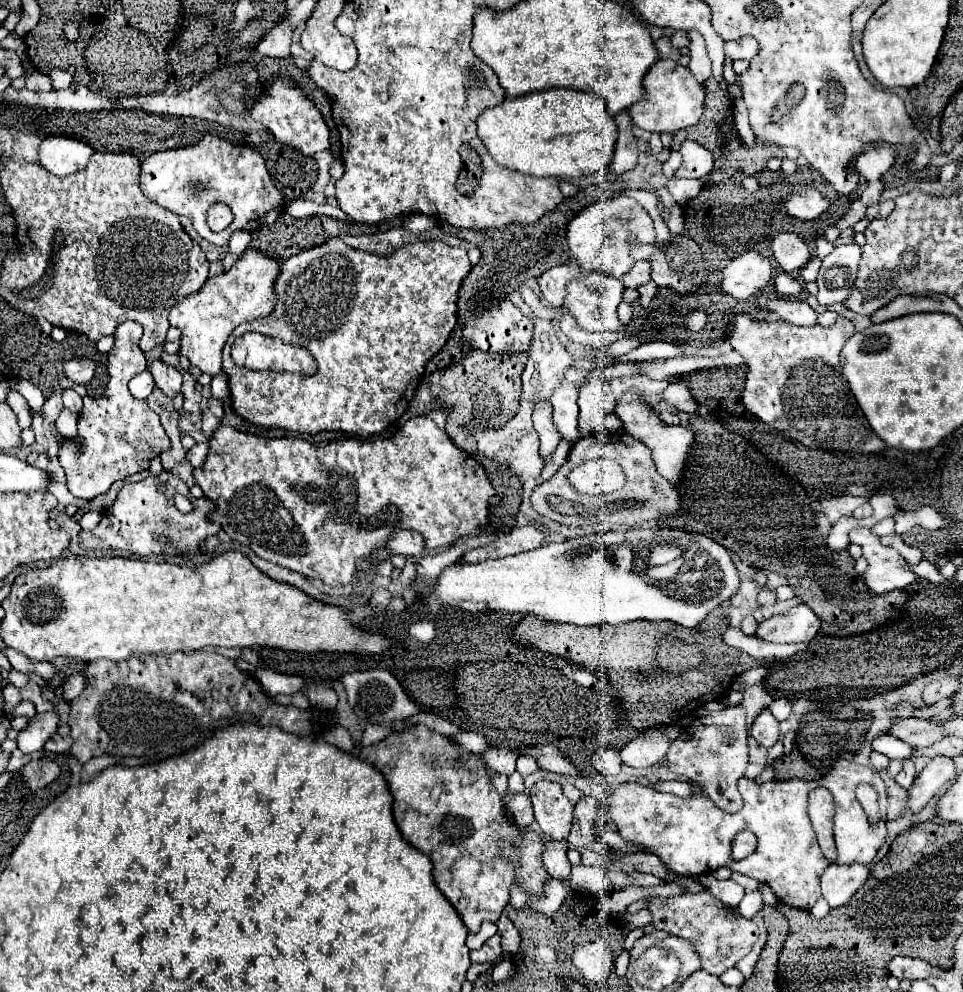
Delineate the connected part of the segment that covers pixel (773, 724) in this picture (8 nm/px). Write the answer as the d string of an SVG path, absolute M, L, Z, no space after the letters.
M764 708L756 718L754 724L750 726L750 736L756 738L762 746L770 748L778 742L780 732L778 732L778 720L770 714L768 708Z

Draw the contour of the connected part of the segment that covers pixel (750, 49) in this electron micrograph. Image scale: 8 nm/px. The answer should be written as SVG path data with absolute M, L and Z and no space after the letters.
M754 38L726 42L724 48L726 48L726 56L732 60L750 60L754 58L754 54L758 54L758 42L754 42Z

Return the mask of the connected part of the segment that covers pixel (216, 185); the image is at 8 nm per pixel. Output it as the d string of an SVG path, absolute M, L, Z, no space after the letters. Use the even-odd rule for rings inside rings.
M206 136L198 142L198 146L148 156L140 164L140 190L150 202L190 218L196 232L216 246L228 246L230 236L236 230L254 232L266 224L272 224L284 208L282 194L274 186L258 150L250 146L234 146L218 136ZM218 202L230 208L234 222L216 234L208 228L206 220L208 208Z

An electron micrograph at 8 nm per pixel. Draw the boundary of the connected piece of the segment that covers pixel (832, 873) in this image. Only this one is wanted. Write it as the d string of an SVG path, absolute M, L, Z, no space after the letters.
M830 864L822 874L822 896L828 900L830 908L844 906L868 880L870 870L864 864L838 866Z

